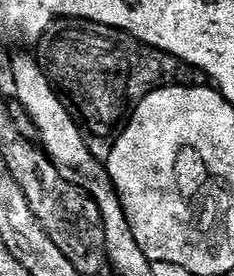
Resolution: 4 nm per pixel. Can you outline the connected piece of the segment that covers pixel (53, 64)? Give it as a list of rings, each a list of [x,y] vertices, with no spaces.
[[[66,17],[55,21],[40,38],[38,48],[38,60],[44,66],[44,74],[48,76],[52,88],[59,93],[60,101],[67,107],[68,114],[82,123],[93,142],[101,141],[104,147],[111,146],[120,136],[120,132],[127,127],[134,115],[138,103],[142,103],[142,99],[146,99],[146,95],[150,95],[155,89],[164,89],[168,85],[208,85],[210,81],[200,69],[187,65],[185,61],[166,51],[142,44],[139,39],[131,37],[122,29],[83,21],[80,17]]]

